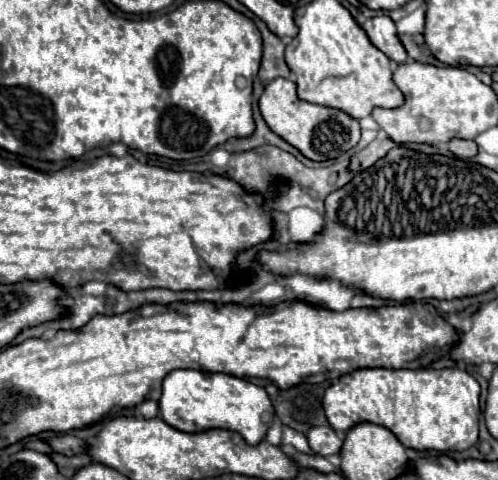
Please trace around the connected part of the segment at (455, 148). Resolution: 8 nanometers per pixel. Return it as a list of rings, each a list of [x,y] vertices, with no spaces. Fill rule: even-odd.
[[[451,139],[449,141],[449,151],[455,153],[461,159],[471,159],[477,155],[477,143],[467,141],[467,139]]]

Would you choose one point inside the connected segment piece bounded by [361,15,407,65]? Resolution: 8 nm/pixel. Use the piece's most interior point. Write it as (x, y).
(381, 31)

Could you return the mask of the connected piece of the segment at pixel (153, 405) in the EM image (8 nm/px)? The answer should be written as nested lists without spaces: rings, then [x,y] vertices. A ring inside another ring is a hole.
[[[145,401],[139,405],[139,413],[143,419],[153,419],[159,415],[159,403],[157,401]]]

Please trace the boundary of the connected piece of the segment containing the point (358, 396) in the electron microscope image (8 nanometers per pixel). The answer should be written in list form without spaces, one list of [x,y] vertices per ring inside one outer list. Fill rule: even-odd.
[[[459,367],[449,369],[359,369],[325,391],[323,409],[337,433],[369,421],[387,427],[415,451],[465,451],[477,443],[479,383]]]

